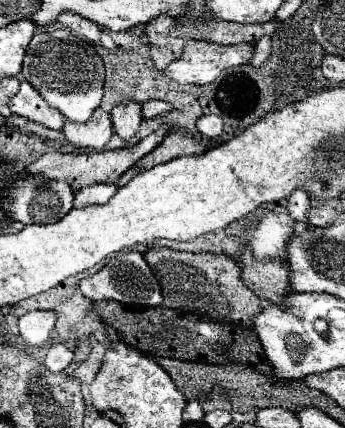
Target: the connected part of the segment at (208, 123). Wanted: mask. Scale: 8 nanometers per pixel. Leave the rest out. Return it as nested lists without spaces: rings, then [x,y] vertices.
[[[215,114],[201,116],[201,118],[197,120],[197,130],[199,130],[199,134],[201,134],[203,138],[213,140],[213,138],[217,138],[217,136],[223,132],[223,120],[221,120],[219,116],[215,116]]]

